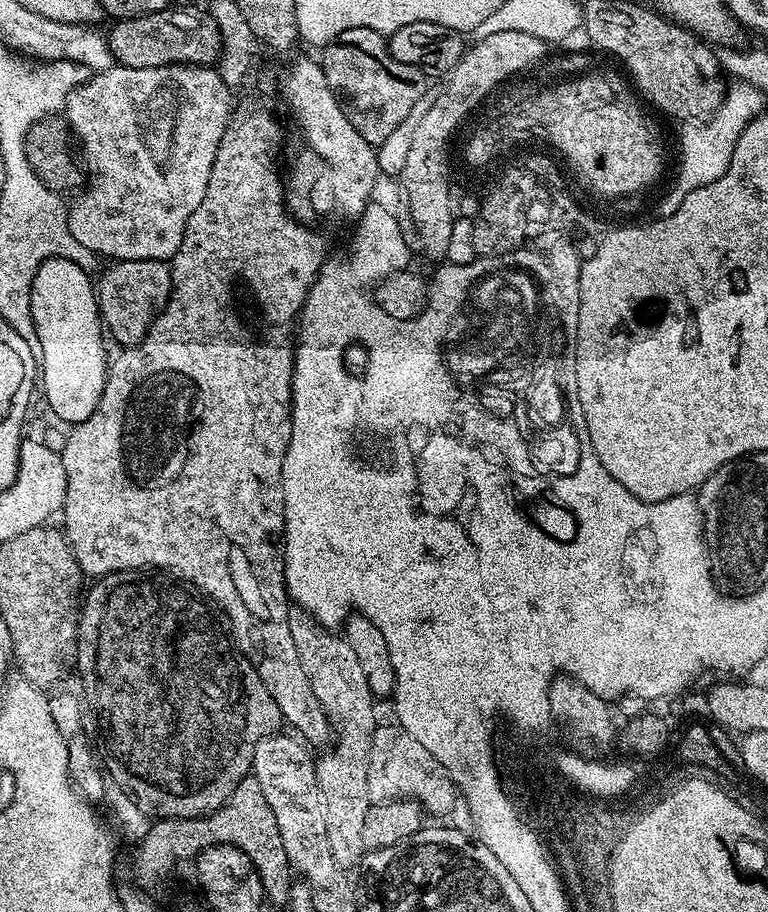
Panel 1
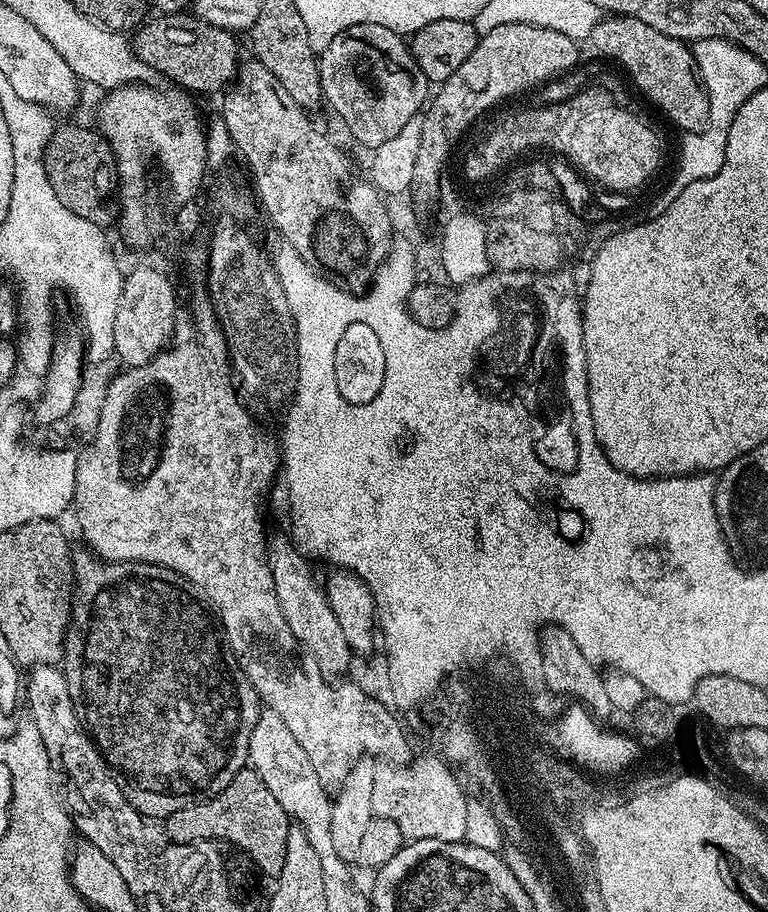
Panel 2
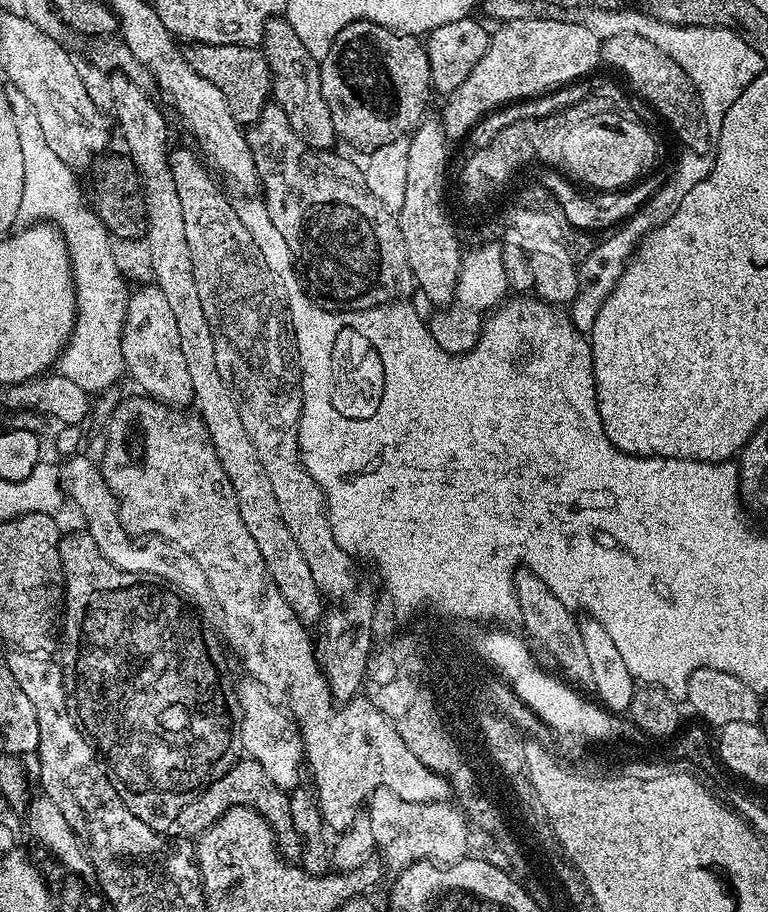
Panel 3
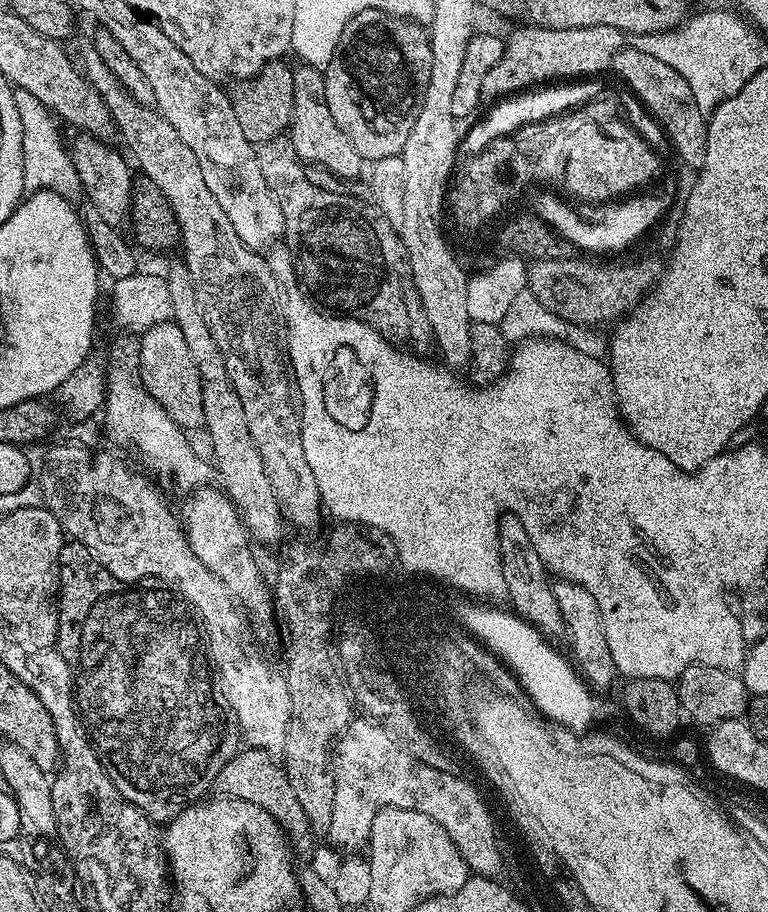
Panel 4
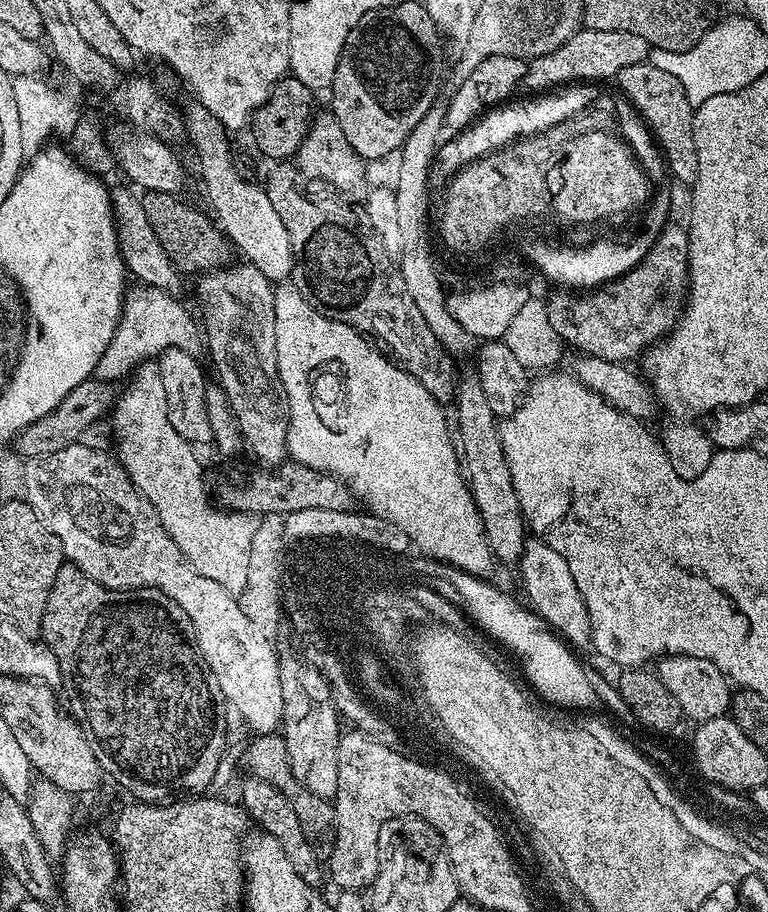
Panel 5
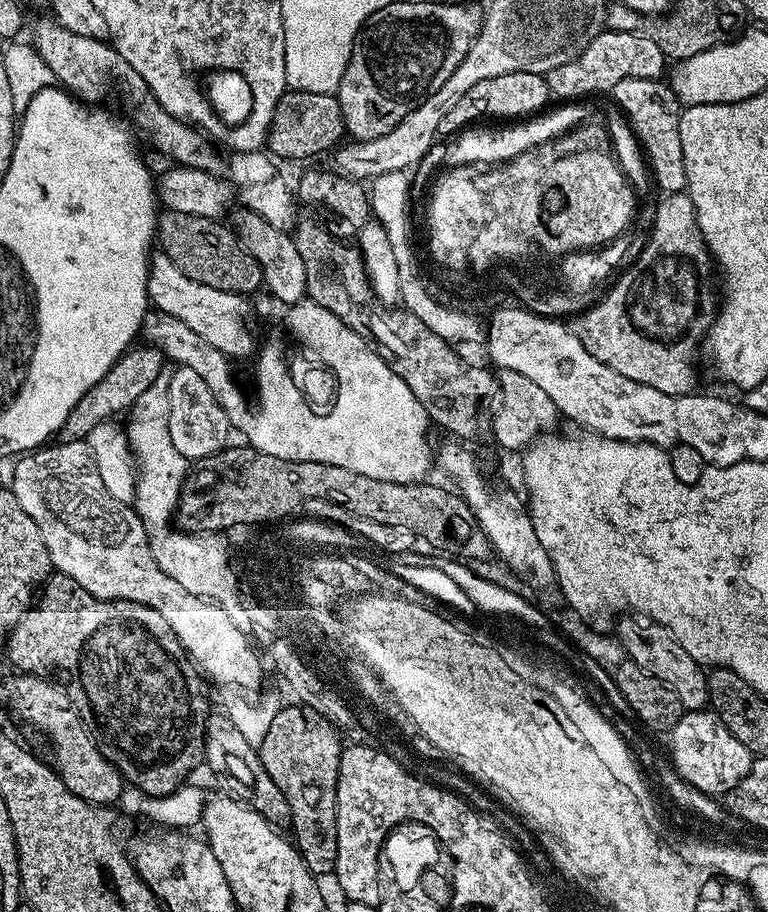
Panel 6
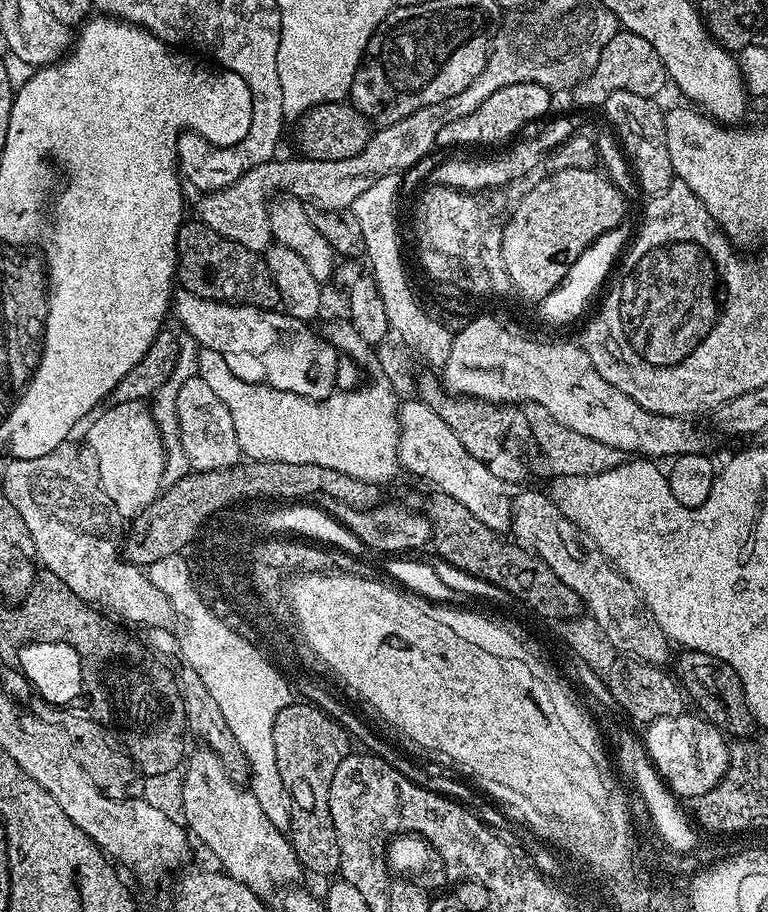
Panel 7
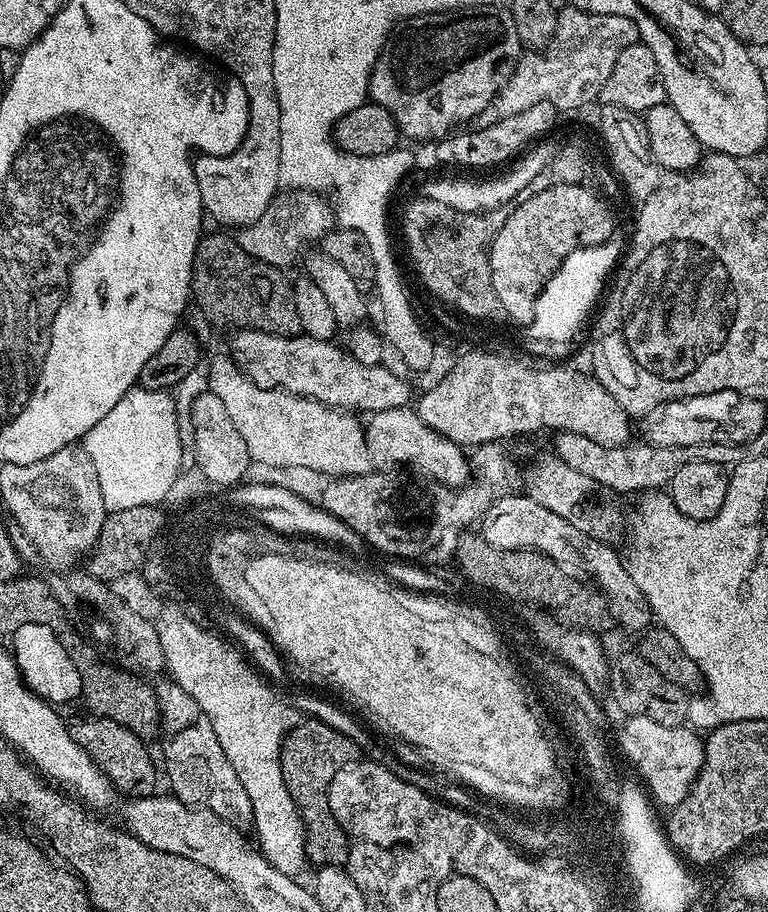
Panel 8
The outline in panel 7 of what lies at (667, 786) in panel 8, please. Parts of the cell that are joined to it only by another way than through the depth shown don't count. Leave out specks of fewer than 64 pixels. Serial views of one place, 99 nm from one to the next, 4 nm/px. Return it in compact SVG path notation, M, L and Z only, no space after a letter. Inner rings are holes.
M681 714L670 718L658 718L652 724L647 725L645 732L648 733L643 733L642 736L645 746L648 748L648 756L652 759L658 774L668 785L670 791L684 802L695 801L720 784L721 778L728 769L728 749L730 747L725 733L717 725L711 724L709 720L705 720L699 714L688 715Z

